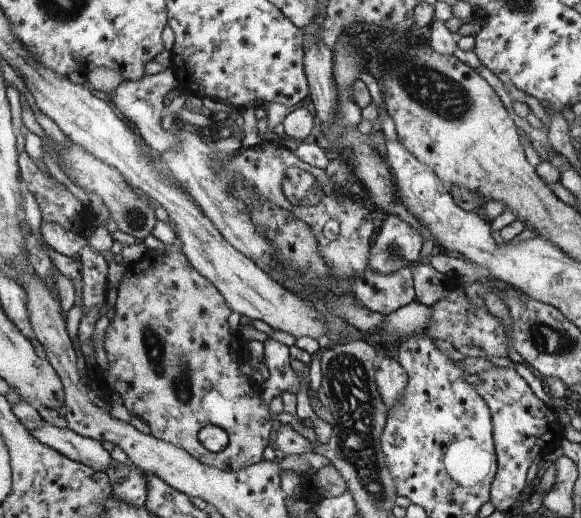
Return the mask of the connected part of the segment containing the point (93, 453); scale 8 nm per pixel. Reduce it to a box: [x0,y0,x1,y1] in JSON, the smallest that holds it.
[30,422,112,471]

